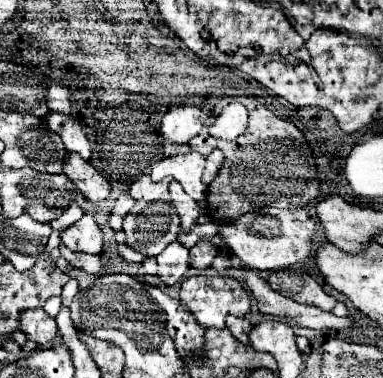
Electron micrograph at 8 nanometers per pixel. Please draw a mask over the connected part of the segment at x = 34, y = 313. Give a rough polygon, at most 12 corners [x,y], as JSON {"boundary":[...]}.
{"boundary":[[42,308],[26,310],[20,330],[36,344],[56,338],[56,320]]}

